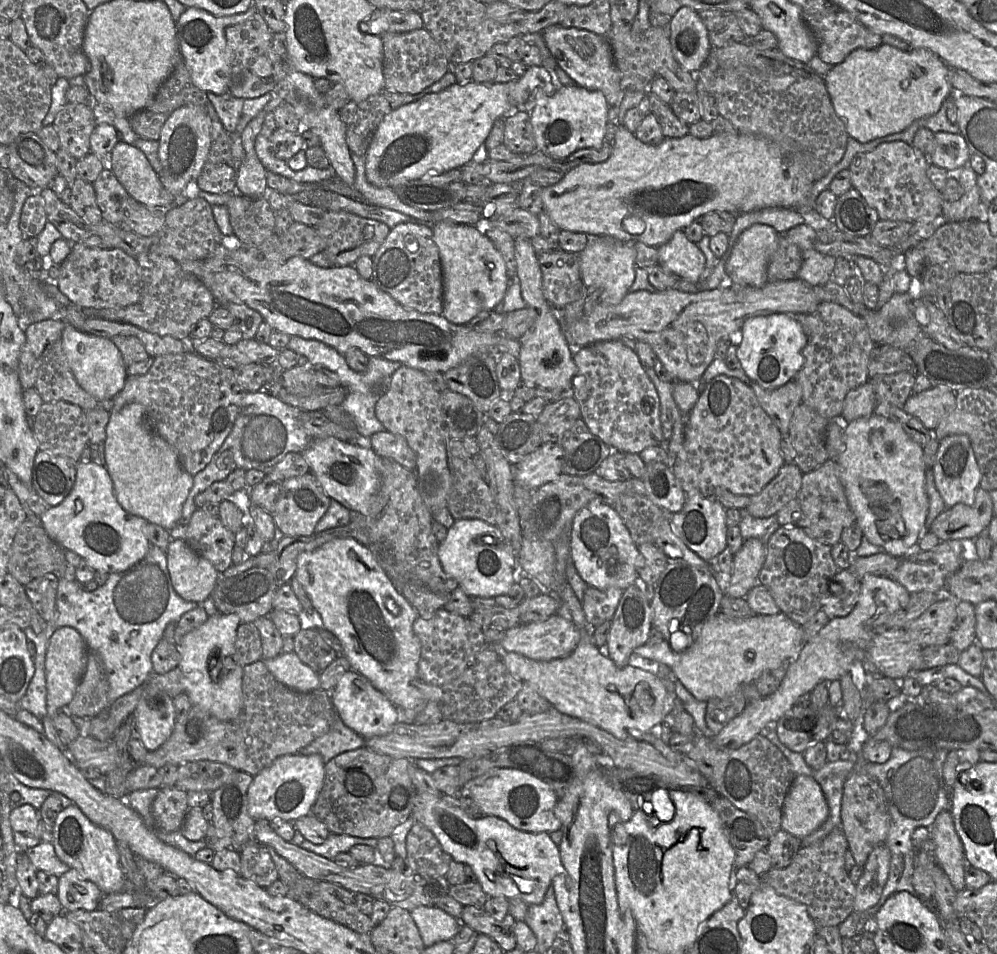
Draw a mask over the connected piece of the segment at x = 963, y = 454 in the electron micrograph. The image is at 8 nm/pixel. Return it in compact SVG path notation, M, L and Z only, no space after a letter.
M950 435L939 442L933 473L936 488L947 507L958 503L973 505L975 492L980 487L981 472L966 435Z

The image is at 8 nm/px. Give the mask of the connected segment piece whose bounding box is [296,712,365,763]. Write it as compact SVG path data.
M335 712L329 731L298 751L299 755L319 754L324 763L335 756L365 747L365 739L347 727Z

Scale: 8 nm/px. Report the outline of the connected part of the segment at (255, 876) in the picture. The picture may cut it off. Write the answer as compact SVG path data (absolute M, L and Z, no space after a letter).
M251 841L241 849L235 849L239 851L241 858L241 876L247 880L255 882L258 886L266 889L273 882L279 879L277 868L268 853L267 846L260 845L255 841Z

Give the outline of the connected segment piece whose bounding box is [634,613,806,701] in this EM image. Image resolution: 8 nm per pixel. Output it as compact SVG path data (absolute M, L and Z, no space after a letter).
M782 613L753 615L746 619L732 619L718 615L705 623L699 636L681 651L672 649L665 640L655 645L644 644L634 653L669 666L685 688L698 700L725 698L738 688L759 678L765 671L788 666L805 644L802 626Z

